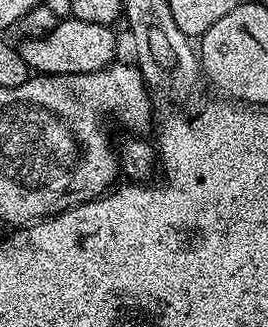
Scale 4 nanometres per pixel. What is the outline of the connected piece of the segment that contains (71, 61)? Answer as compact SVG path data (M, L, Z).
M69 17L58 20L55 31L51 31L51 35L43 35L43 39L24 38L19 48L23 63L27 63L27 67L34 74L70 77L76 73L94 73L114 64L117 41L113 38L113 31L108 25L83 23Z

